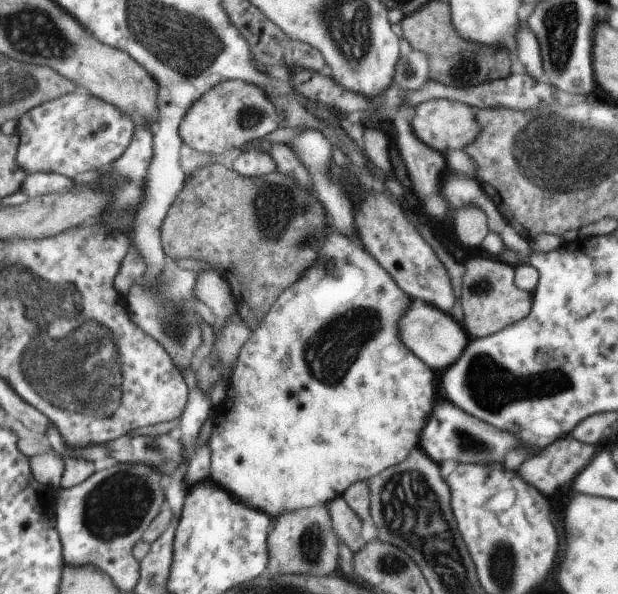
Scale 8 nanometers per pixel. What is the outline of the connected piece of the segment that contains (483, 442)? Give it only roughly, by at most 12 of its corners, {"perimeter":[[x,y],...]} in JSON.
{"perimeter":[[441,395],[418,448],[437,465],[501,462],[524,444]]}

